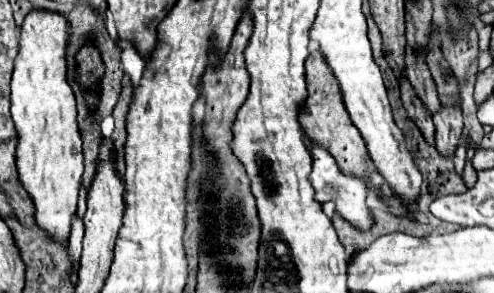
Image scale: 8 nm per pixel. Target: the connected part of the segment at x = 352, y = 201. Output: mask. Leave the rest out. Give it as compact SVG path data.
M312 146L312 158L314 158L314 166L312 166L312 186L316 190L316 200L320 200L322 204L328 200L336 202L336 210L348 220L352 222L356 228L366 230L372 226L372 216L368 212L366 206L366 196L368 196L368 188L364 182L360 182L360 178L354 176L346 176L340 172L340 168L336 166L336 160L332 158L332 154L328 154L324 148L320 146Z

